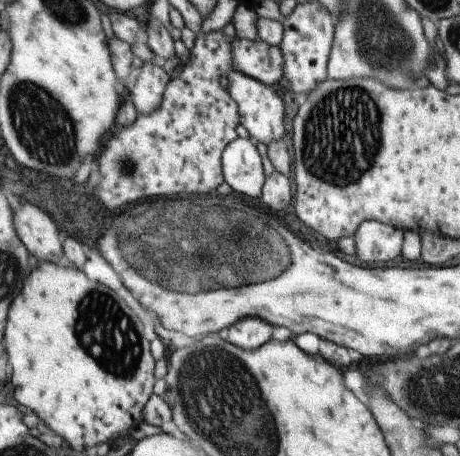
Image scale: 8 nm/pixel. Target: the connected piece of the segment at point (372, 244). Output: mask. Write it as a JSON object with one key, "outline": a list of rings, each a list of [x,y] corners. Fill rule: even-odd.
{"outline":[[[366,220],[355,229],[354,255],[360,263],[386,263],[401,254],[403,229]]]}

